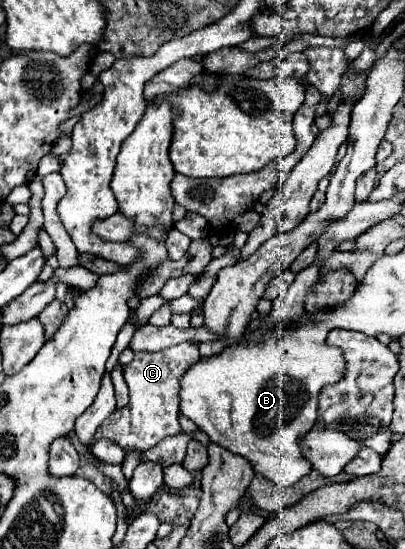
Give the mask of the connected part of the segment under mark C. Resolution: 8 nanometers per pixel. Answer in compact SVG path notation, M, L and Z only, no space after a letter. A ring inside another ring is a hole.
M181 343L159 353L135 353L135 359L125 365L125 381L129 385L129 405L123 409L115 409L109 419L105 419L95 433L97 437L107 437L119 443L125 451L139 449L147 451L157 445L167 435L181 433L181 425L177 421L179 413L179 391L181 391L181 375L199 359L199 349L191 343Z

